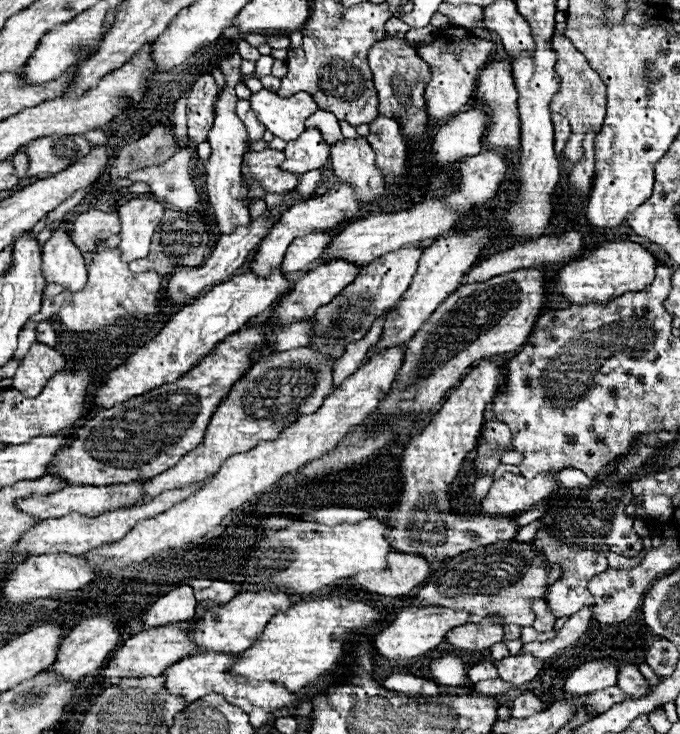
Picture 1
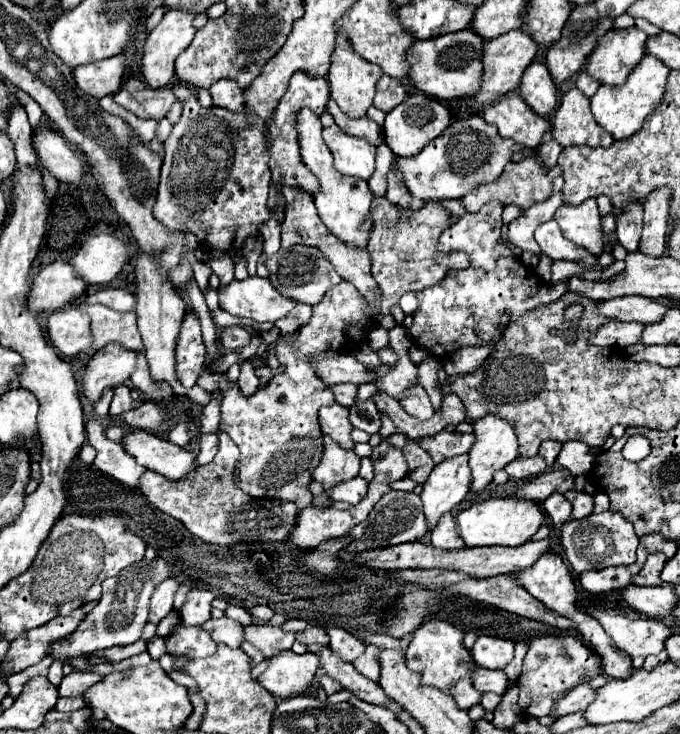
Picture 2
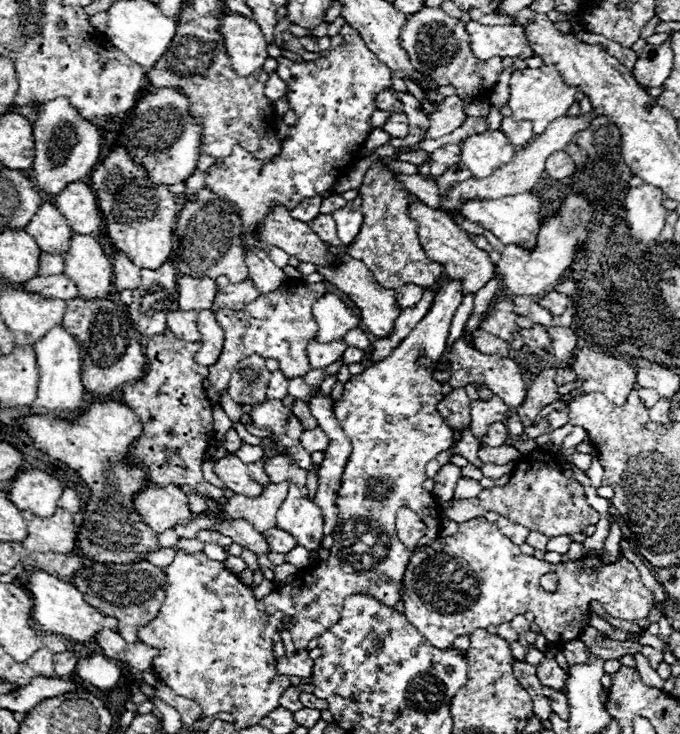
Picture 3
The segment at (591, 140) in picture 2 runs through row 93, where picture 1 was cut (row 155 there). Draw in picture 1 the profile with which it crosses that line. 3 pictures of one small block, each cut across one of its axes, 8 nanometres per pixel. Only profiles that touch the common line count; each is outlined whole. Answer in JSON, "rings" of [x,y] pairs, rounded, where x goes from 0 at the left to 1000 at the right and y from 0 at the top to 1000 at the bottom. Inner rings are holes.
{"rings":[[[815,46],[809,54],[809,65],[818,71],[821,82],[818,82],[818,101],[824,106],[824,123],[815,128],[812,142],[809,142],[809,153],[826,155],[838,163],[841,172],[841,183],[832,193],[829,202],[829,213],[841,221],[850,221],[856,215],[856,191],[859,183],[865,177],[882,177],[888,158],[891,158],[891,117],[885,112],[885,106],[879,104],[876,95],[868,93],[868,87],[862,84],[862,79],[841,63],[841,57],[826,49],[826,46]]]}

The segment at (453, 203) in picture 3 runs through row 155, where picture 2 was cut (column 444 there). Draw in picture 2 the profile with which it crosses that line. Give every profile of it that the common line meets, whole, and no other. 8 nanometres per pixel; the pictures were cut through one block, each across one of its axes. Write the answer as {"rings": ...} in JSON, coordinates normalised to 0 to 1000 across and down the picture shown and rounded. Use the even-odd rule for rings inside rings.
{"rings":[[[662,698],[653,700],[644,711],[644,717],[635,722],[635,744],[647,747],[647,749],[676,749],[676,747],[682,747],[682,738],[674,730],[671,706]]]}

